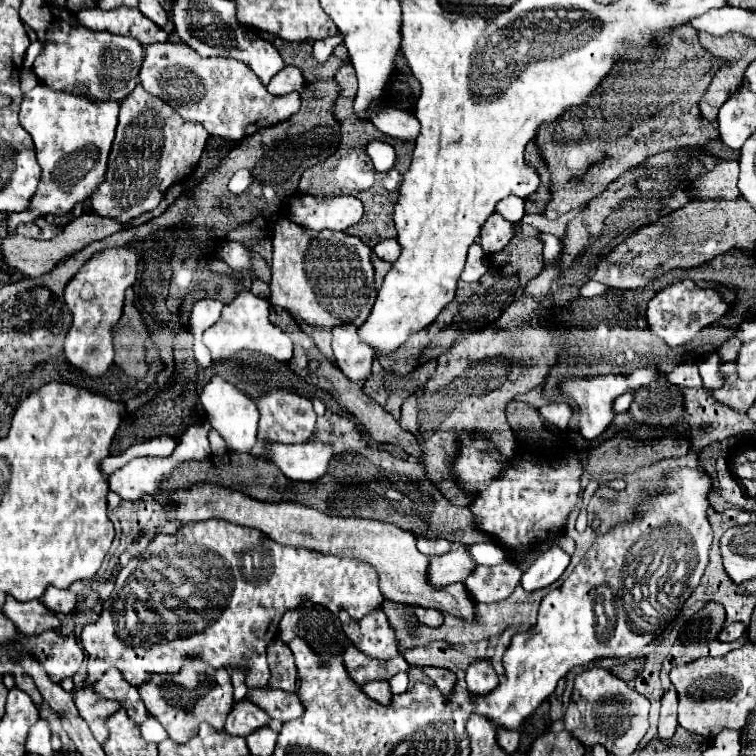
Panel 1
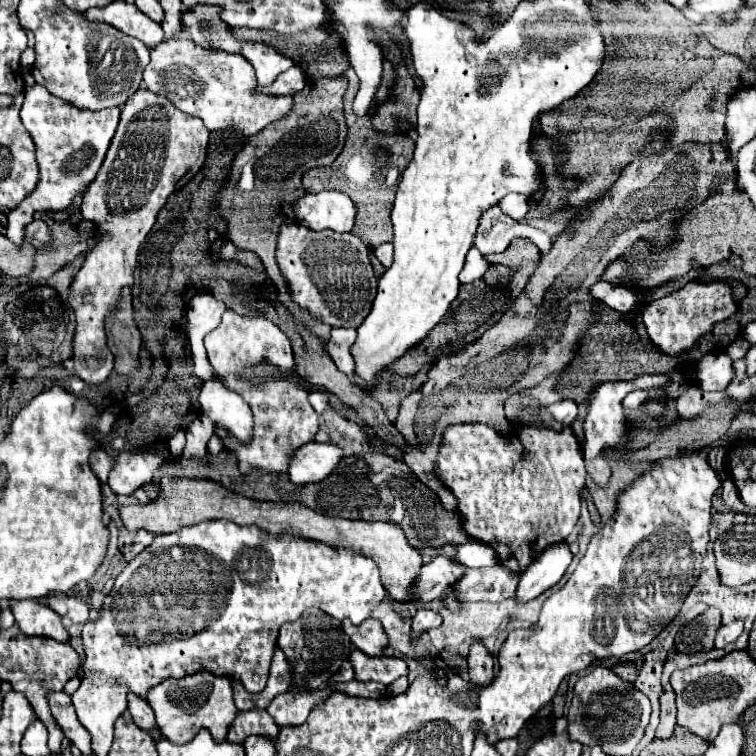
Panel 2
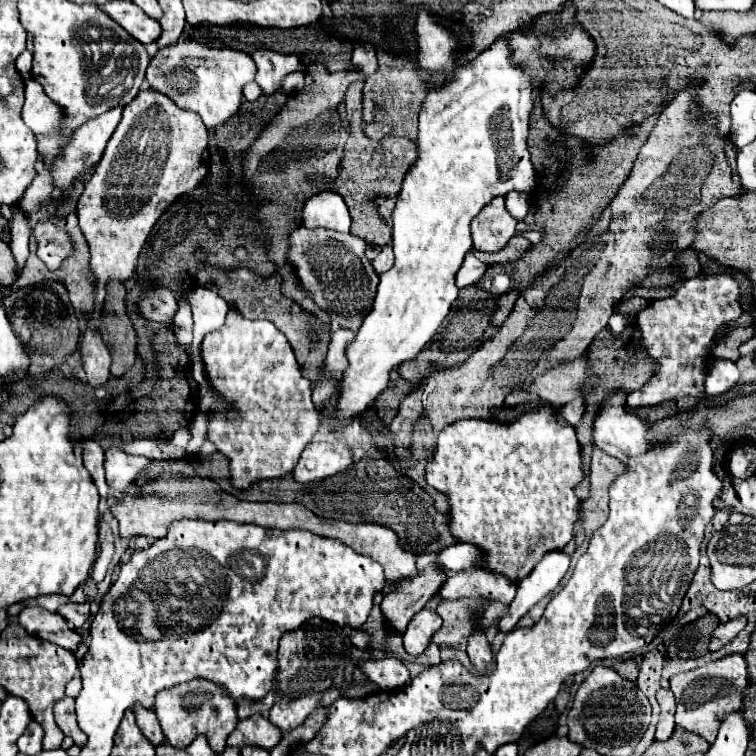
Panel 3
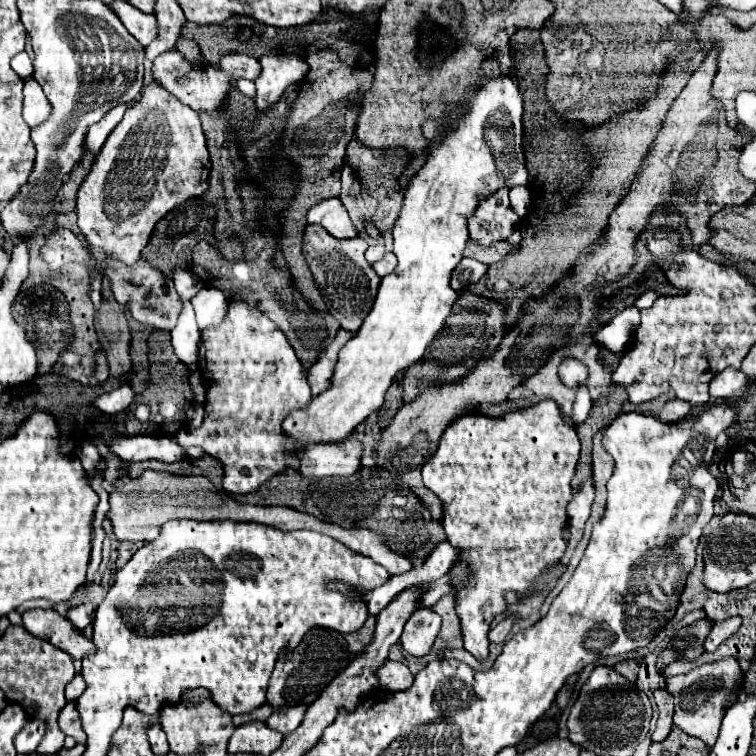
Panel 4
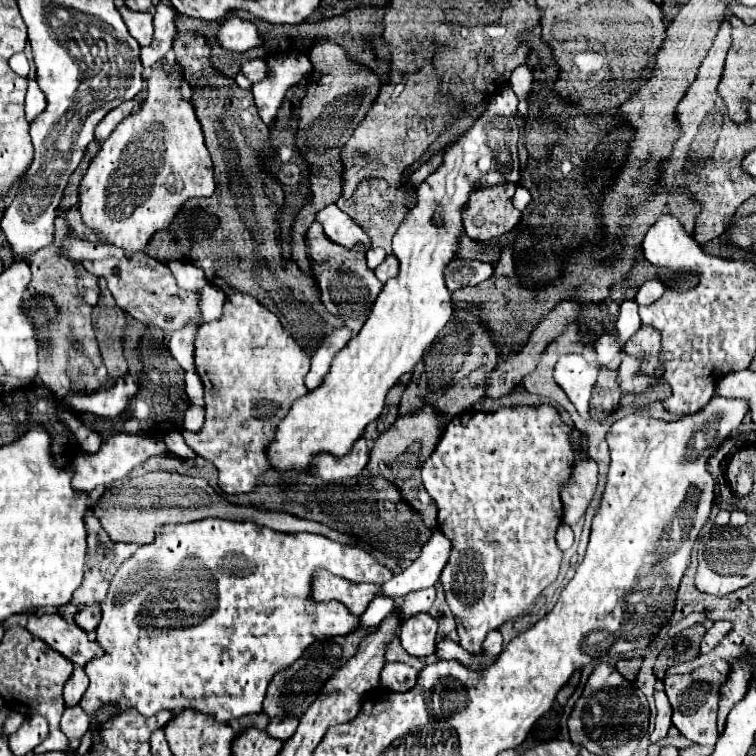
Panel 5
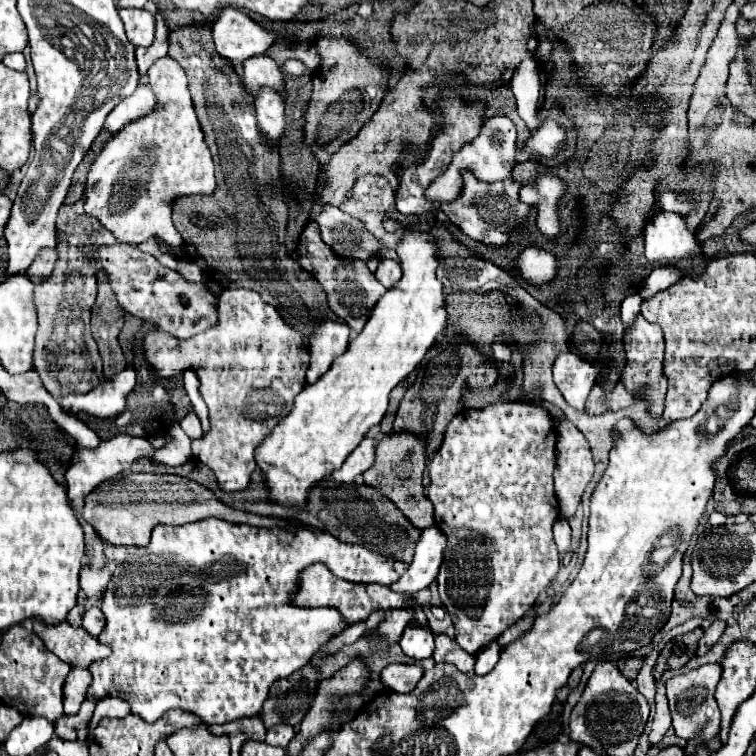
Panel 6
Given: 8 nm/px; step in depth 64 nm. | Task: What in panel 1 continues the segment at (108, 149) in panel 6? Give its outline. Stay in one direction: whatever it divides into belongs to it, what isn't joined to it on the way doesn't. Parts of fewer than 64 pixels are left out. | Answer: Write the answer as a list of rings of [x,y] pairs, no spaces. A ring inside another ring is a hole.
[[[138,84],[120,104],[106,182],[90,198],[92,210],[102,216],[118,218],[118,222],[126,222],[152,210],[174,182],[182,182],[192,174],[204,152],[206,140],[208,132],[202,124],[184,122],[166,102],[148,94]],[[134,248],[104,250],[100,254],[94,254],[94,258],[90,258],[82,270],[78,270],[78,274],[68,282],[64,290],[64,300],[74,316],[72,326],[66,334],[64,354],[74,368],[92,378],[102,376],[114,360],[112,332],[122,316],[124,292],[136,282],[136,262],[138,258],[134,254]]]

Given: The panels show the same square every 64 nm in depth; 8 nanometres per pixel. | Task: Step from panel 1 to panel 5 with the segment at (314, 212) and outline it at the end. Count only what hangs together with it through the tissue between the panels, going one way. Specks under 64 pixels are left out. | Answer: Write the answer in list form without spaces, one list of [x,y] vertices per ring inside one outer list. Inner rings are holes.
[[[330,204],[330,206],[322,208],[320,214],[316,216],[316,220],[324,226],[326,236],[336,244],[354,246],[354,242],[366,242],[366,246],[368,246],[368,238],[366,238],[364,230],[358,228],[352,222],[354,220],[348,214],[342,212],[337,204]]]

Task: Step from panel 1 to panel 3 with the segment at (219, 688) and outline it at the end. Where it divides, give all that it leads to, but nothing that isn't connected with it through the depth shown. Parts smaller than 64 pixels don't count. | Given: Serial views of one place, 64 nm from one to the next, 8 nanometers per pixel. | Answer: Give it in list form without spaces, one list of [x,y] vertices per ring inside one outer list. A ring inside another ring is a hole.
[[[194,678],[190,682],[172,686],[170,690],[160,690],[154,700],[154,712],[160,720],[166,742],[170,742],[176,748],[184,748],[198,734],[206,734],[210,746],[214,750],[222,750],[226,746],[228,734],[238,724],[234,700],[228,698],[228,694],[226,694],[226,690],[222,690],[222,686],[214,686],[214,682],[206,682],[204,678],[200,678],[200,680]]]

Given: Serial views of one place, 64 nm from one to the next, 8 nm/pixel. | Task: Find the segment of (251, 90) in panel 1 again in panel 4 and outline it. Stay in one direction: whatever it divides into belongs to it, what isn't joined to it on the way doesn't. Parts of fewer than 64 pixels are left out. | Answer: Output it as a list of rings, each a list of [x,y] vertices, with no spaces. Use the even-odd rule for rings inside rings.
[[[168,50],[166,54],[160,54],[152,62],[152,80],[170,90],[184,106],[190,106],[198,114],[220,114],[226,108],[226,99],[230,88],[236,84],[240,78],[256,78],[261,72],[258,60],[250,54],[220,54],[218,64],[210,64],[204,56],[198,56],[200,66],[194,66],[180,50]]]

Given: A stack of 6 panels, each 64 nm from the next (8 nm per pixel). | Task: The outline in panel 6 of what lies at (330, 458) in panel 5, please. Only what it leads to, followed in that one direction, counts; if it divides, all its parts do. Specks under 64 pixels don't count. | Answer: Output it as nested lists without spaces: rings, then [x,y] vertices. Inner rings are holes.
[[[364,438],[356,450],[346,458],[346,462],[334,470],[330,474],[330,480],[336,480],[336,482],[354,482],[354,478],[362,472],[366,472],[372,464],[374,464],[374,448],[376,448],[376,442],[372,438]]]

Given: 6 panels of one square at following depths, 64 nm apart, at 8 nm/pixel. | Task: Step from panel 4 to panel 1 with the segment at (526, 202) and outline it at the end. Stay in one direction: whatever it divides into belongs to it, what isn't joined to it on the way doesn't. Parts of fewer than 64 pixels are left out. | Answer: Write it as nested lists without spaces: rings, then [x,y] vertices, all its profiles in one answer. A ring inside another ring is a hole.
[[[510,196],[510,198],[504,198],[498,202],[496,214],[500,214],[502,218],[506,218],[508,222],[520,222],[522,216],[524,216],[524,200],[518,198],[518,196]]]

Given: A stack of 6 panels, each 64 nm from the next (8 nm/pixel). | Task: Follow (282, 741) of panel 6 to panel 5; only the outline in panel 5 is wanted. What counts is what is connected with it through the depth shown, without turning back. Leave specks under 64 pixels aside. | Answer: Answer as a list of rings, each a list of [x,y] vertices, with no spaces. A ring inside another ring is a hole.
[[[274,718],[268,724],[268,734],[280,740],[288,740],[298,728],[298,718]]]

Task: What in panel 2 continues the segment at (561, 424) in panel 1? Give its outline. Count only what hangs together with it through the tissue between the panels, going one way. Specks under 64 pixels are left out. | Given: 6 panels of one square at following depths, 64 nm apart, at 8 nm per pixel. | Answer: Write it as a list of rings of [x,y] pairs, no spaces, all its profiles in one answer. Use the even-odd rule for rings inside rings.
[[[562,402],[562,404],[552,404],[550,414],[562,424],[562,426],[570,426],[570,422],[576,418],[578,414],[578,406],[574,402]]]

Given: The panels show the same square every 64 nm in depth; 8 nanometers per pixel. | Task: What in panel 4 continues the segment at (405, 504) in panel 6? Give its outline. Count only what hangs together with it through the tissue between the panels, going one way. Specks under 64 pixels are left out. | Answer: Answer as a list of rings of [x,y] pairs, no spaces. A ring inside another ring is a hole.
[[[504,336],[500,346],[494,350],[494,354],[480,358],[476,362],[476,366],[470,368],[464,376],[460,376],[456,380],[446,380],[446,382],[440,382],[440,384],[430,384],[410,404],[402,404],[402,408],[398,410],[394,420],[382,432],[382,440],[380,440],[380,448],[378,448],[378,462],[376,464],[390,470],[390,472],[396,472],[404,480],[404,484],[408,482],[408,486],[428,506],[432,518],[436,518],[436,520],[442,518],[442,502],[438,502],[438,498],[434,494],[430,494],[430,490],[426,490],[422,486],[420,466],[436,450],[442,430],[454,418],[462,416],[464,412],[466,414],[478,412],[478,408],[470,408],[470,402],[474,402],[476,406],[482,404],[482,402],[494,402],[494,404],[504,402],[508,398],[508,392],[512,392],[520,384],[518,374],[522,374],[522,372],[514,370],[512,360],[510,360],[514,350],[516,350],[514,338]]]

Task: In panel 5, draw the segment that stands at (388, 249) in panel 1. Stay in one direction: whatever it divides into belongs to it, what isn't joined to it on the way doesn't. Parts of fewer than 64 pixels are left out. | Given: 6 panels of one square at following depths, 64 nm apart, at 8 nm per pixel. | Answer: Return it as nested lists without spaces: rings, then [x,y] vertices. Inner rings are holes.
[[[388,254],[386,260],[374,270],[374,274],[376,274],[376,278],[378,278],[380,282],[386,282],[388,278],[396,276],[396,274],[398,274],[398,258],[396,258],[394,254]]]

